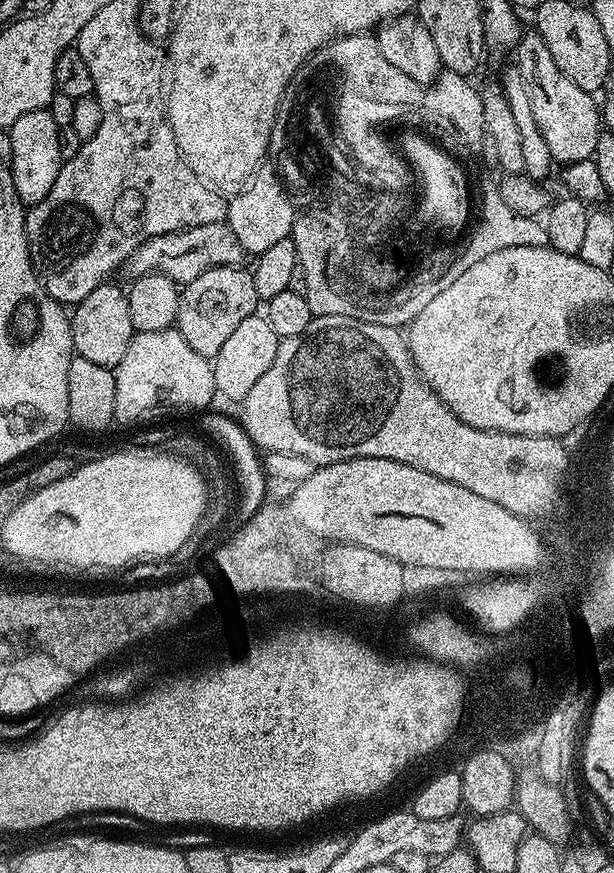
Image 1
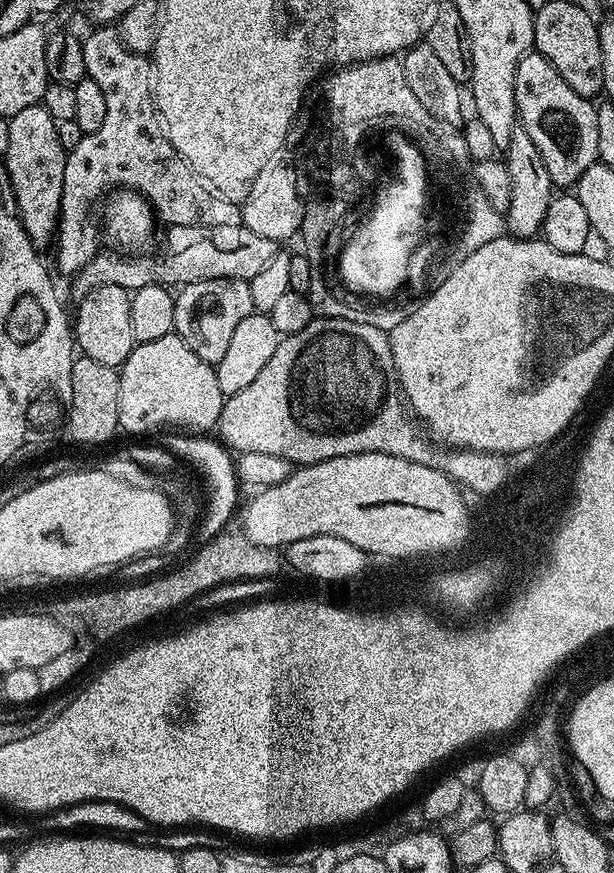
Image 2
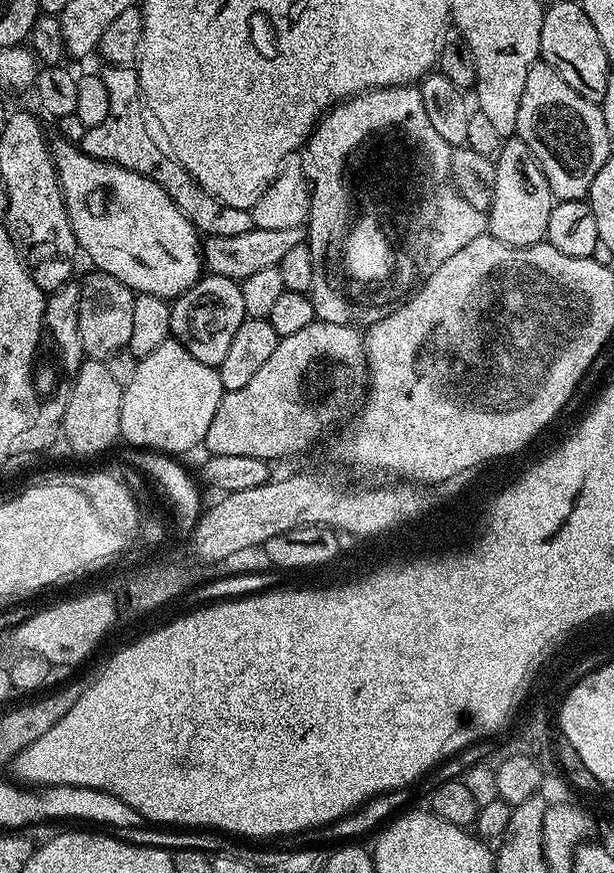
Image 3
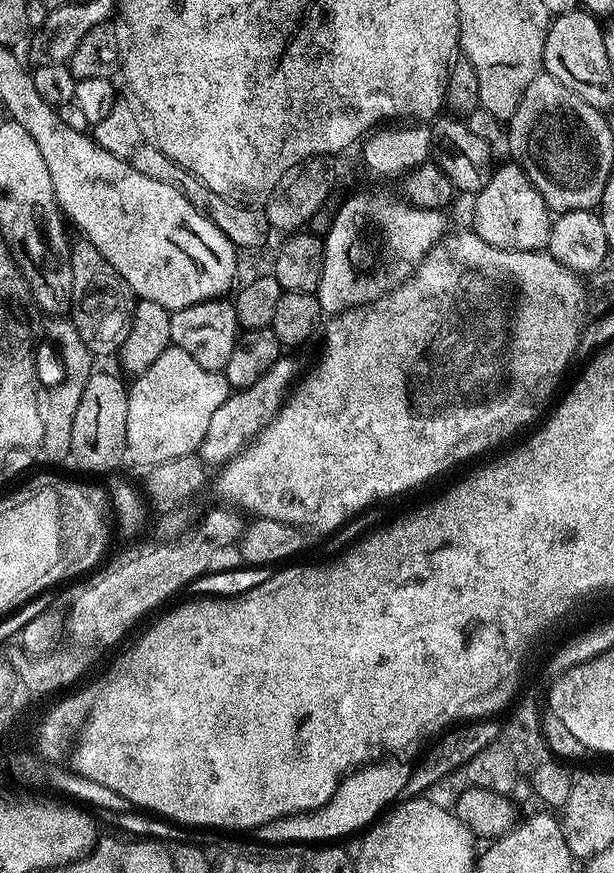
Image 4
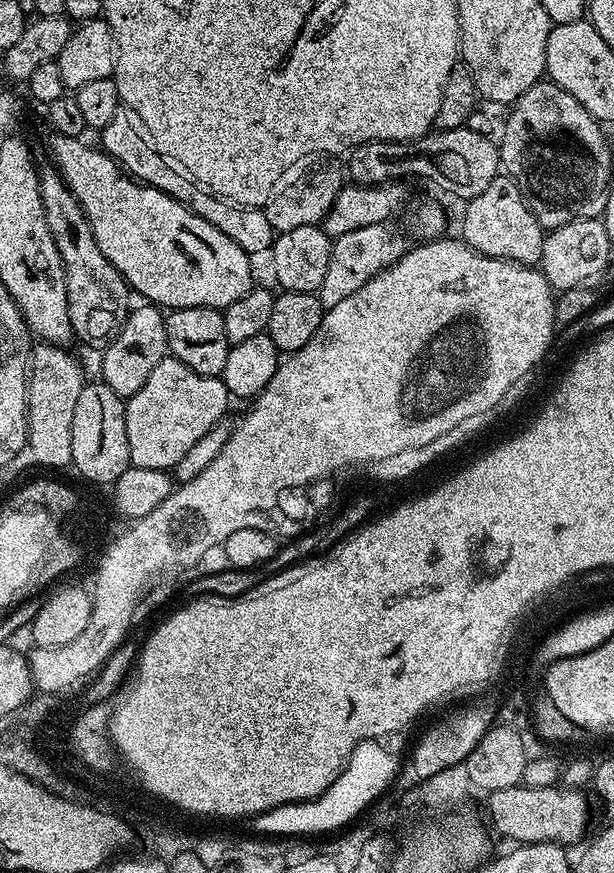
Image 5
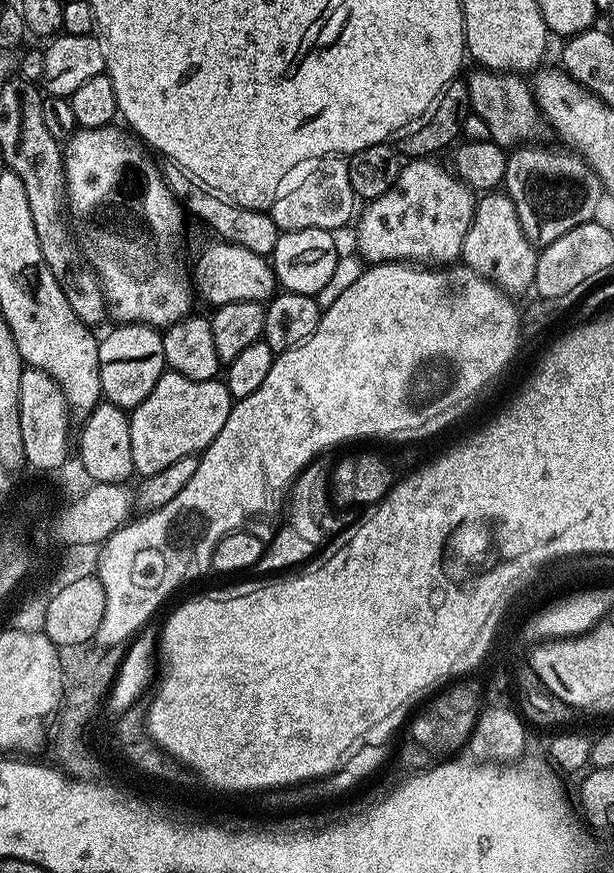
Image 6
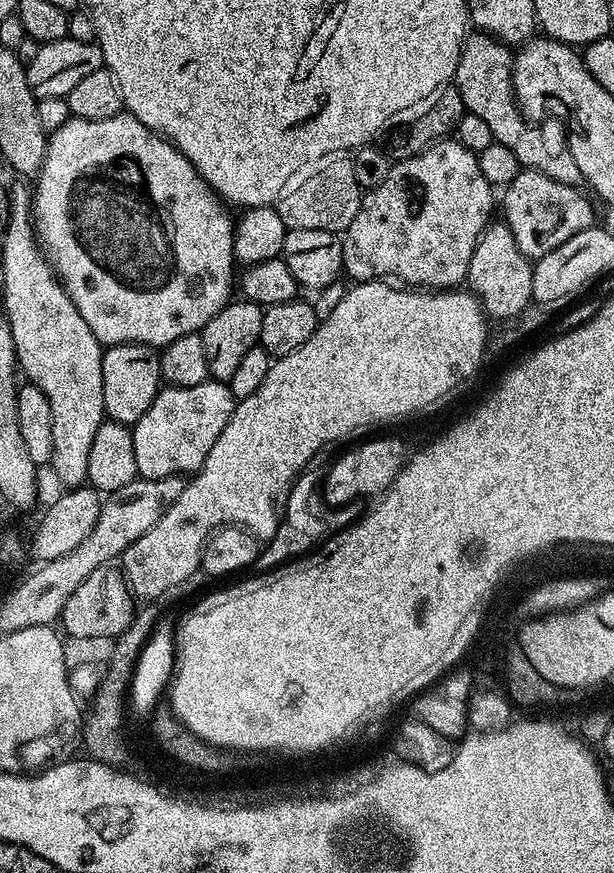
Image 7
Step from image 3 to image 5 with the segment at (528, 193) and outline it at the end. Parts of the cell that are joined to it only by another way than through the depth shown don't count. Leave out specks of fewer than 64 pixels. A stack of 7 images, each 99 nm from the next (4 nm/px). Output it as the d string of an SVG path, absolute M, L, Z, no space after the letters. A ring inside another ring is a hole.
M501 174L482 190L474 199L467 201L464 207L465 244L483 256L493 256L499 260L512 260L515 264L539 265L542 258L542 246L546 235L534 214L524 200L524 191L507 174Z

